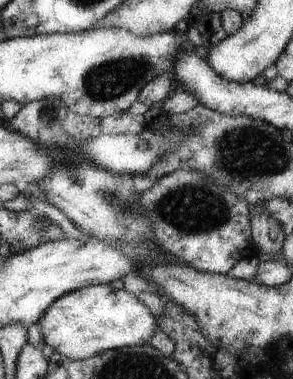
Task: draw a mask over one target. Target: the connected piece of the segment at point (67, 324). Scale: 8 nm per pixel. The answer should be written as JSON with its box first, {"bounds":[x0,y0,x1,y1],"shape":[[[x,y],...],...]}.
{"bounds":[36,285,158,361],"shape":[[[93,285],[60,296],[49,305],[36,323],[43,333],[44,344],[49,344],[54,352],[76,361],[91,358],[105,351],[147,343],[155,330],[158,330],[156,320],[148,307],[137,299],[137,295],[125,289],[114,289],[110,285]]]}

